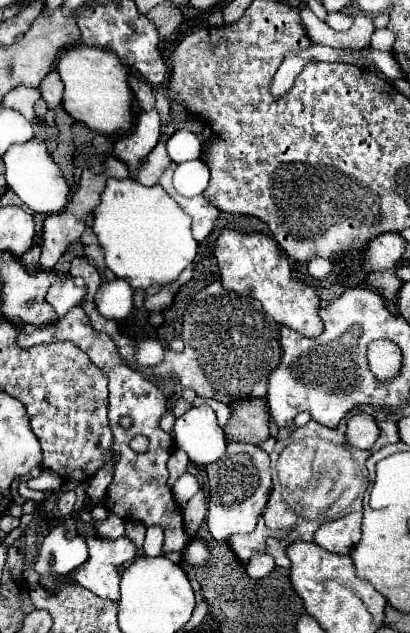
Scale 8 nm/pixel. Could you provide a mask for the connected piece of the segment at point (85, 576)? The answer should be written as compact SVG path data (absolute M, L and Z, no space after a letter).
M89 536L87 538L89 558L81 564L75 572L71 572L71 580L99 598L105 600L119 600L119 580L121 580L121 566L127 560L137 556L135 544L121 536L117 540L99 540Z

